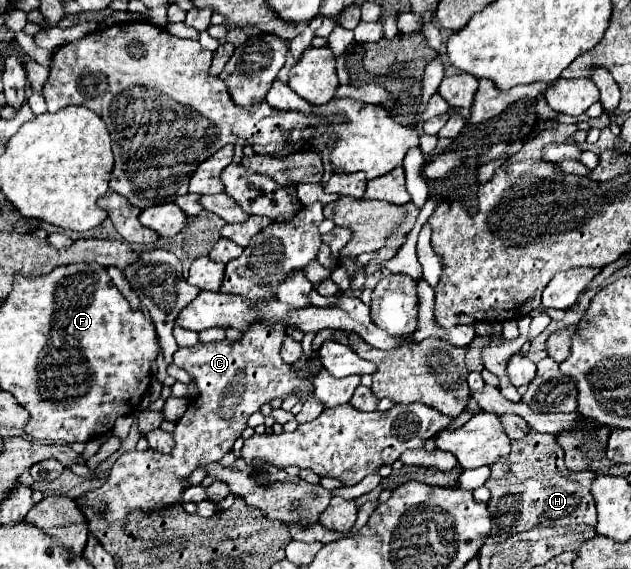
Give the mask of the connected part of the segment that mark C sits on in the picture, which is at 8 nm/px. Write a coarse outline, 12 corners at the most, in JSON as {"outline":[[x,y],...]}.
{"outline":[[285,327],[173,355],[201,393],[175,449],[123,453],[77,505],[125,525],[181,503],[273,399],[311,395],[313,365],[279,355]]}

